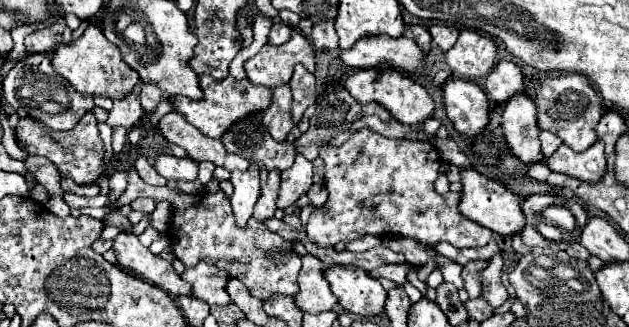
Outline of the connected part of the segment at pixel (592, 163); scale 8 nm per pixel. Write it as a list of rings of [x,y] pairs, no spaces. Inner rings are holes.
[[[598,140],[584,152],[572,152],[566,144],[562,144],[556,154],[552,154],[546,164],[562,172],[566,176],[584,180],[584,182],[598,182],[606,172],[606,156],[604,156],[604,142]]]

